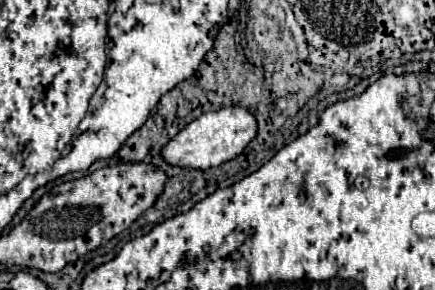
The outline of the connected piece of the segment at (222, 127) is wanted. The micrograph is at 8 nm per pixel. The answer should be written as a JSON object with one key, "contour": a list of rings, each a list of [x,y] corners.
{"contour":[[[226,106],[214,112],[206,112],[194,122],[190,122],[184,130],[180,130],[174,136],[174,142],[168,142],[162,156],[166,162],[176,166],[188,166],[188,168],[212,168],[220,166],[244,152],[244,148],[250,144],[250,140],[258,134],[258,122],[254,114],[244,106]]]}

